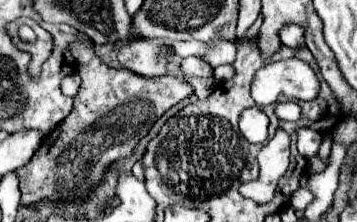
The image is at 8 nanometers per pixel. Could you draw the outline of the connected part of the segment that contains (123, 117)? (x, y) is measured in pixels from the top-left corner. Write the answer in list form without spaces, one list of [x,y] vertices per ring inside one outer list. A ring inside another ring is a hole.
[[[77,37],[73,43],[69,43],[67,47],[77,61],[77,71],[83,79],[83,85],[75,97],[75,107],[69,113],[69,117],[65,117],[65,121],[61,121],[61,125],[57,125],[53,131],[49,131],[43,137],[41,147],[37,149],[35,157],[23,165],[21,169],[17,169],[19,175],[19,187],[21,187],[21,203],[23,205],[31,205],[35,201],[41,199],[79,199],[89,195],[89,191],[99,183],[99,179],[103,177],[105,169],[109,167],[109,163],[125,159],[127,155],[131,155],[133,147],[139,143],[139,139],[149,133],[149,129],[153,127],[153,123],[173,105],[177,105],[179,101],[183,101],[185,97],[193,95],[193,87],[177,77],[141,77],[135,75],[123,67],[113,69],[109,65],[105,65],[93,49],[93,43],[87,41],[85,37]]]

